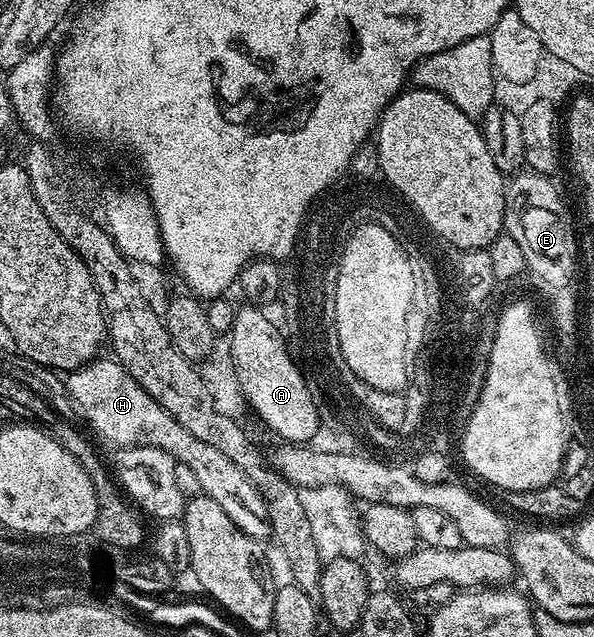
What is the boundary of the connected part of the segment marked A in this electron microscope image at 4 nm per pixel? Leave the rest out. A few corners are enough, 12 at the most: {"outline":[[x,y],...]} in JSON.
{"outline":[[236,312],[233,367],[247,406],[281,440],[322,427],[275,327]]}

